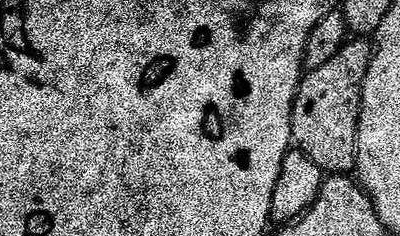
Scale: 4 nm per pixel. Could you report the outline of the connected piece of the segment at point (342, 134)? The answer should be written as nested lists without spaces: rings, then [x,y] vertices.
[[[348,40],[332,60],[322,68],[309,71],[301,79],[300,90],[292,110],[292,137],[295,145],[328,174],[351,173],[356,167],[357,126],[360,123],[361,98],[364,81],[372,63],[374,46],[368,40]]]

